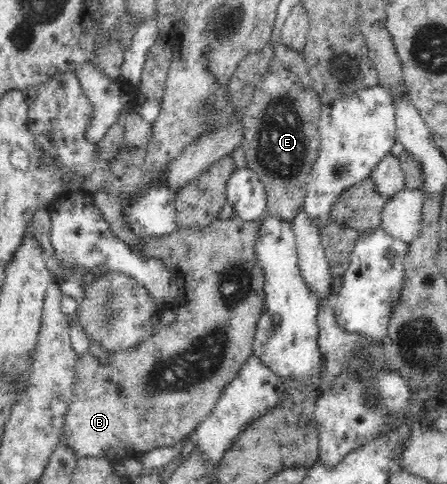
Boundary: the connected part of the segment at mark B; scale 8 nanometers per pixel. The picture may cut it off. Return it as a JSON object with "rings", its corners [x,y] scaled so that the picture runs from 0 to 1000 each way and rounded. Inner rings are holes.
{"rings":[[[219,395],[206,401],[210,419],[233,450],[246,461],[251,479],[268,490],[277,500],[286,502],[298,514],[315,519],[320,529],[338,529],[347,535],[362,535],[371,554],[391,568],[405,587],[405,614],[389,632],[396,647],[394,665],[380,669],[380,674],[356,674],[345,690],[331,696],[313,715],[295,719],[295,723],[275,723],[260,729],[260,740],[251,740],[242,752],[221,752],[226,746],[217,744],[201,725],[192,727],[192,736],[179,736],[170,748],[170,775],[168,775],[168,800],[161,816],[161,831],[154,835],[141,895],[145,901],[145,913],[159,930],[166,930],[170,942],[177,944],[228,944],[242,946],[242,950],[260,950],[273,942],[286,942],[293,948],[313,948],[322,936],[331,936],[345,928],[358,924],[385,924],[403,909],[416,905],[416,901],[434,899],[443,878],[474,851],[477,839],[483,835],[485,822],[497,814],[499,802],[519,789],[519,781],[532,777],[541,752],[555,744],[566,729],[566,707],[573,686],[573,669],[577,669],[577,655],[584,653],[586,640],[591,640],[591,564],[584,556],[584,545],[573,537],[573,519],[568,498],[575,494],[575,479],[579,477],[579,455],[546,459],[528,446],[519,446],[510,452],[483,452],[472,459],[461,471],[454,473],[416,473],[412,469],[394,469],[389,479],[378,486],[353,486],[345,490],[309,490],[300,486],[300,479],[291,475],[282,452],[275,448],[273,415],[266,403],[255,399]]]}

